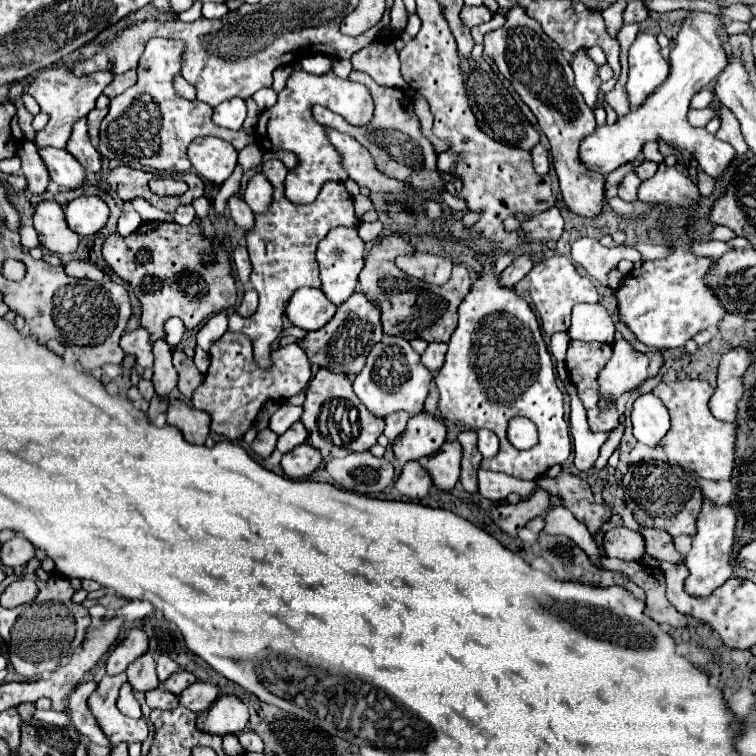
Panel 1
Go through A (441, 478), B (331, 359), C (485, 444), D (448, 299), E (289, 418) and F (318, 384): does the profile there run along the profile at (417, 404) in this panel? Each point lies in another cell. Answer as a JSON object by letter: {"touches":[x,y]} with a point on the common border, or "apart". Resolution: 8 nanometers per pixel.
{"A":"apart","B":{"touches":[368,354]},"C":"apart","D":{"touches":[397,335]},"E":"apart","F":{"touches":[364,404]}}

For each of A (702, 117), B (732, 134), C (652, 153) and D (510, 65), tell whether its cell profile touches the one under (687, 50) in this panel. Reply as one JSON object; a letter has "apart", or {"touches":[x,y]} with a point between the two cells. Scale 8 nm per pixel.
{"A":{"touches":[689,122]},"B":{"touches":[729,144]},"C":{"touches":[647,141]},"D":{"touches":[578,150]}}

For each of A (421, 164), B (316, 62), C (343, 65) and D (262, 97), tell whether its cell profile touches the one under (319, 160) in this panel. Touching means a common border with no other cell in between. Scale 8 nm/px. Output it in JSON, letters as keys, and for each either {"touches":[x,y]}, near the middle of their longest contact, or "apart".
{"A":{"touches":[341,115]},"B":{"touches":[313,74]},"C":{"touches":[339,76]},"D":{"touches":[271,106]}}

